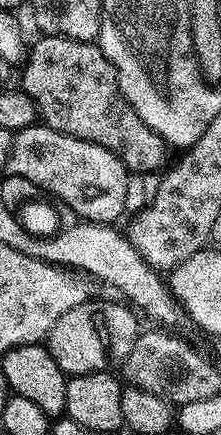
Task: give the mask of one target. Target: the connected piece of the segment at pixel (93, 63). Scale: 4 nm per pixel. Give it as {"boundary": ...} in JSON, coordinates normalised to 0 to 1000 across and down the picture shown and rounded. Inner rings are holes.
{"boundary":[[[186,83],[172,90],[154,106],[145,99],[127,108],[104,136],[86,198],[145,230],[181,278],[303,313],[448,331],[448,340],[484,340],[484,349],[516,354],[566,379],[566,389],[606,400],[674,405],[688,391],[719,389],[747,372],[751,331],[701,301],[665,294],[665,285],[647,285],[647,276],[629,276],[611,248],[593,248],[557,221],[520,156],[457,117],[452,103],[434,94],[362,97],[235,83]]]}

